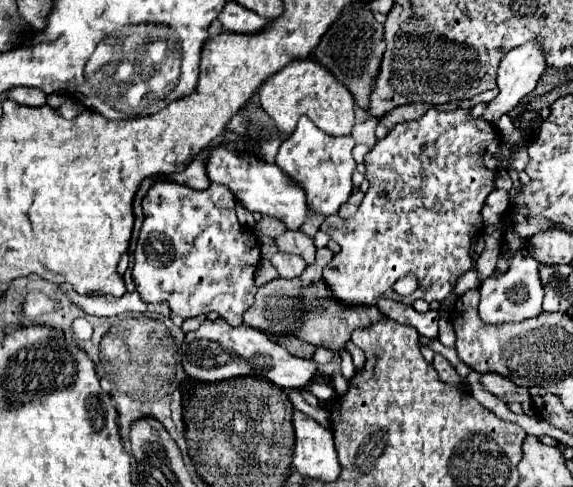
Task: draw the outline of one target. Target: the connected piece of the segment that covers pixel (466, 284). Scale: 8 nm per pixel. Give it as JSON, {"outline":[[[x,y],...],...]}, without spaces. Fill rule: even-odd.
{"outline":[[[472,266],[468,272],[464,272],[464,276],[460,276],[458,278],[458,284],[456,284],[456,288],[454,288],[454,294],[458,294],[458,296],[462,296],[464,292],[468,292],[468,290],[472,290],[472,288],[480,288],[480,276],[478,276],[478,272],[476,272],[476,266]]]}

